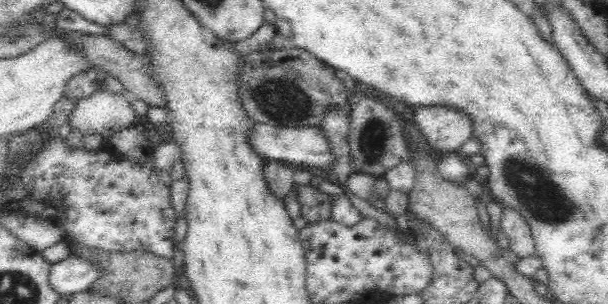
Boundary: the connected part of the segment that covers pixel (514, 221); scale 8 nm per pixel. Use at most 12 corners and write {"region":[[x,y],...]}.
{"region":[[502,209],[502,231],[512,257],[535,256],[527,222],[513,209]]}

